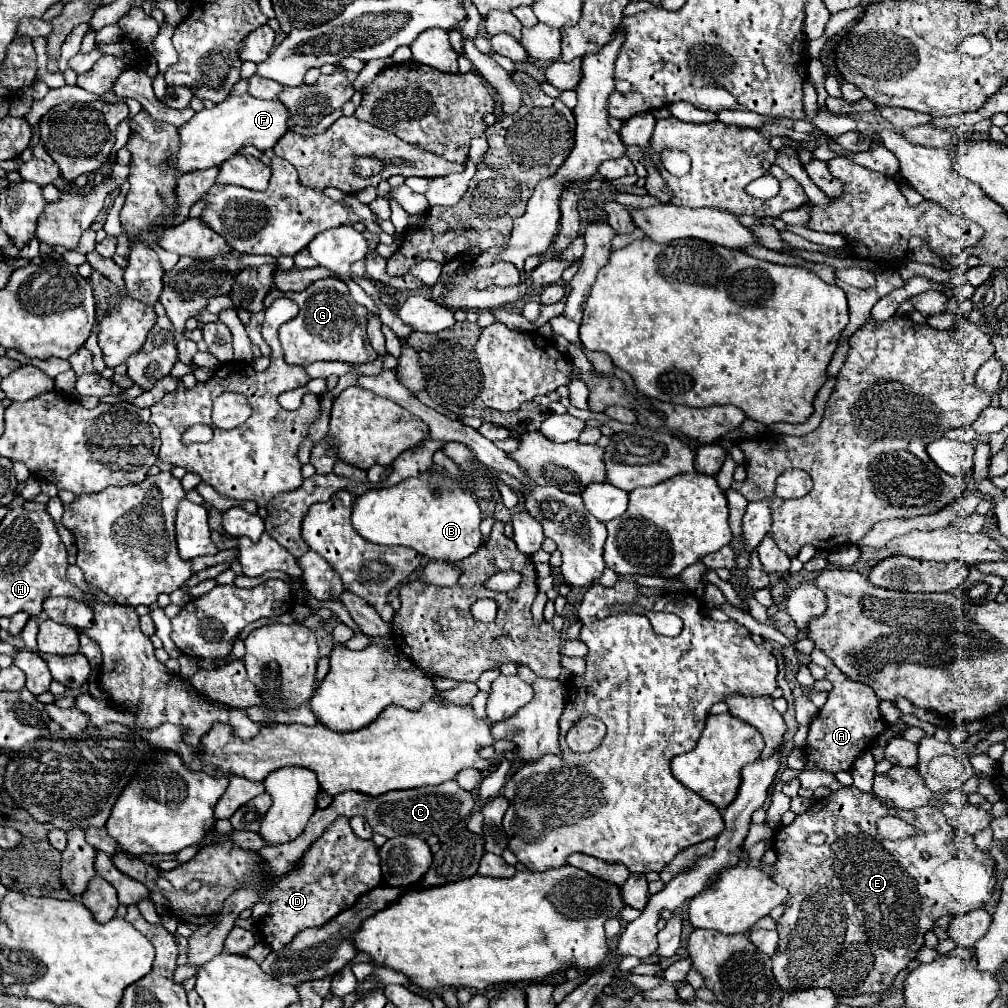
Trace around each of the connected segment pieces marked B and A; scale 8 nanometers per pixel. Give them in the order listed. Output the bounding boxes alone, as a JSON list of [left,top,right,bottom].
[[351,470,481,560],[805,648,887,774]]

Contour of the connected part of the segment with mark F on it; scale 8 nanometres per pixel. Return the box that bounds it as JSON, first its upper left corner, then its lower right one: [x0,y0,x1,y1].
[167,92,289,174]

